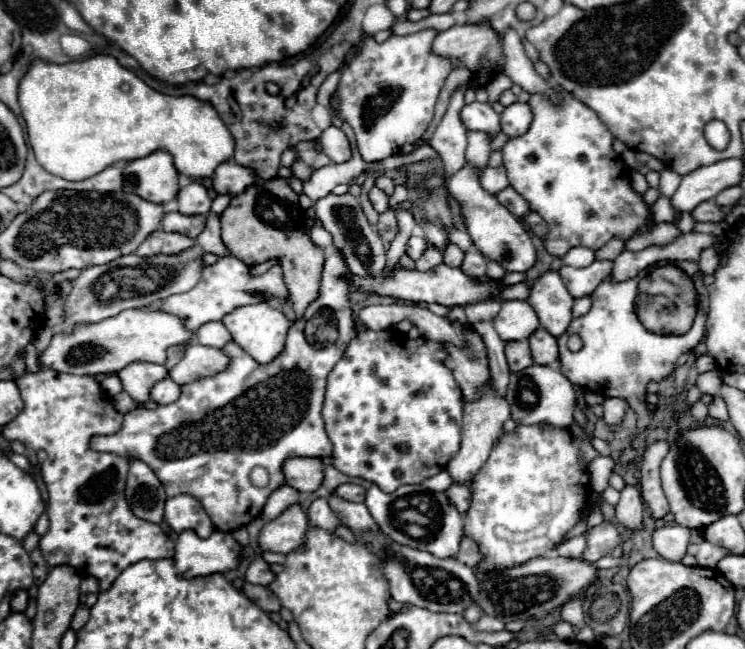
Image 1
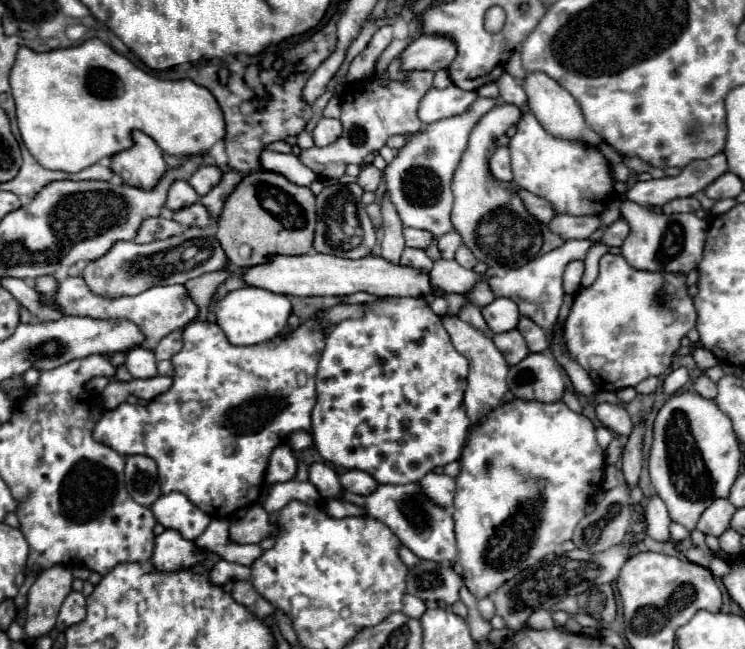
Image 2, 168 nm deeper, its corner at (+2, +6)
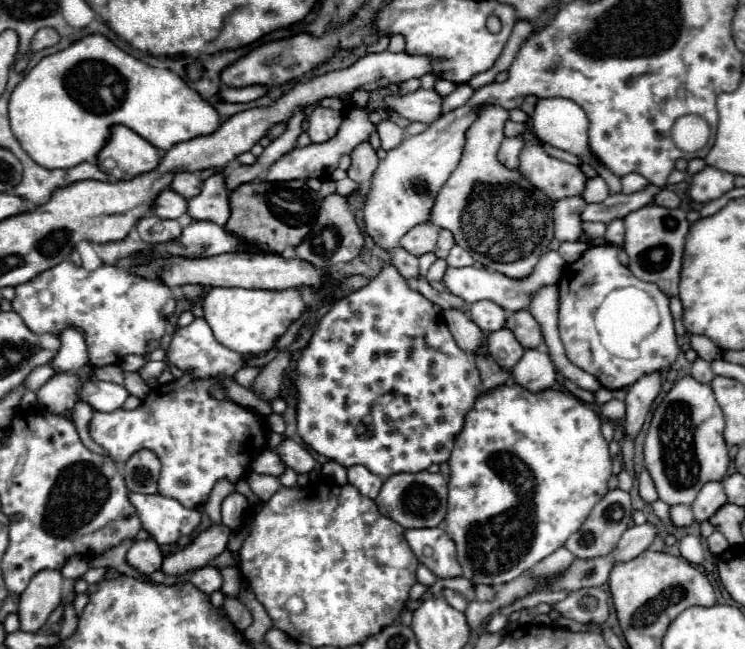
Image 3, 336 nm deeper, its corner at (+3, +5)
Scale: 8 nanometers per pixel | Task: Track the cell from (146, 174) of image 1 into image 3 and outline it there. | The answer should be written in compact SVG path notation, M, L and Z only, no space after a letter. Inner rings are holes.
M113 125L107 143L97 155L97 167L117 181L153 171L159 165L157 149L125 125Z

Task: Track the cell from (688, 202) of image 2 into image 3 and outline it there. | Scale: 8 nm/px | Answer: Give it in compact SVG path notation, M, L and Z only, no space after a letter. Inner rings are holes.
M661 189L661 191L653 197L653 203L655 203L655 205L663 205L663 207L671 207L671 209L681 207L681 199L679 199L673 191L669 191L669 189Z

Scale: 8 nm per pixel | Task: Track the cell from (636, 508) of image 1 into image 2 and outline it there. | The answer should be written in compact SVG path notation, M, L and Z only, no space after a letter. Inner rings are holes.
M636 426L628 438L628 444L624 446L622 472L628 490L638 486L638 478L642 470L642 436L644 436L644 426Z

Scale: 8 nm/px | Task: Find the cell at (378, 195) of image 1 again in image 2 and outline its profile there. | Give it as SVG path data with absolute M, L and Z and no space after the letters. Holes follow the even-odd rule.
M366 166L366 168L360 170L358 184L362 186L362 190L366 190L366 192L374 192L374 190L378 188L380 180L382 180L382 172L376 170L374 166Z

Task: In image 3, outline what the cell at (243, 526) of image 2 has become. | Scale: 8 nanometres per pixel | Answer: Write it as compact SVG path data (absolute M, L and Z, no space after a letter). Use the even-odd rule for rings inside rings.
M223 523L203 529L187 547L177 549L163 557L161 571L171 577L193 573L201 567L207 567L211 559L221 555L227 549L231 529Z

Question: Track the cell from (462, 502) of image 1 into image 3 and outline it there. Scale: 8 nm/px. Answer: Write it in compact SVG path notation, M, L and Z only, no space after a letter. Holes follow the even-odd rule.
M429 471L395 473L383 483L375 503L383 515L397 521L405 529L439 527L447 515L447 481L443 479L441 473Z

